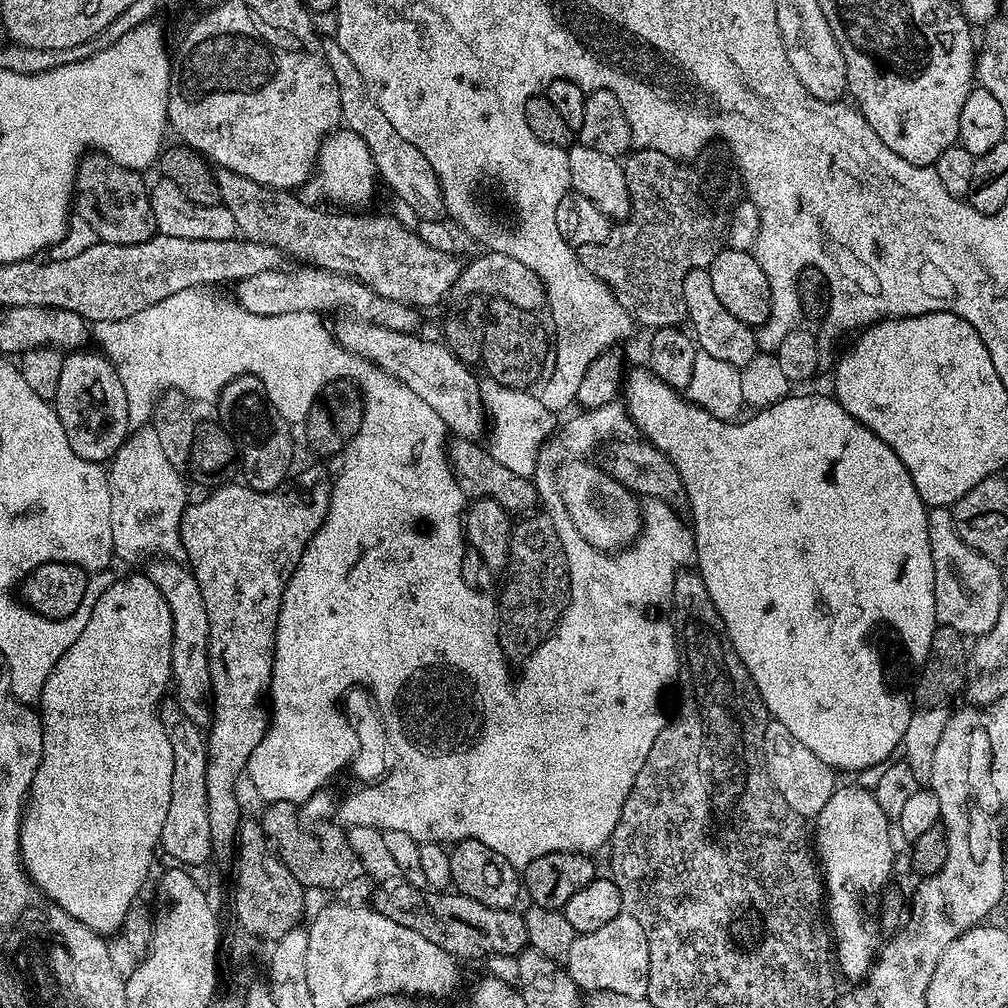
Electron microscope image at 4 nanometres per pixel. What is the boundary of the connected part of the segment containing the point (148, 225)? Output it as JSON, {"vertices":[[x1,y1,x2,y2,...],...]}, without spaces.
{"vertices":[[89,151,76,170,74,212,93,227,97,241,141,244,157,235,149,185,139,171,114,162,103,152]]}

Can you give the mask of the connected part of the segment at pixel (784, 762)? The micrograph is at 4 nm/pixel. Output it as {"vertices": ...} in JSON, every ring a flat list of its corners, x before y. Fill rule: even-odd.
{"vertices":[[769,719,764,735,764,759,768,766,768,776,778,794,782,794,787,805,800,816,815,818,822,806,826,806,826,802,830,802,830,798,836,793,837,769,822,762,822,758,818,758,818,754,813,754,807,746,802,746,802,742,798,742,798,738,794,738,794,734,790,734,786,726,782,726,782,722]]}

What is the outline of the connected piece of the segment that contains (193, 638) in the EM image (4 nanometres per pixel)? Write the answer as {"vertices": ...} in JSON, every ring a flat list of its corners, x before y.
{"vertices":[[156,558,147,565,146,574,150,578,150,582,154,582,154,586,158,586,158,590,162,590,162,594,170,606,170,614,172,615,171,687,174,689,174,698,182,706,182,710,186,713,186,718,190,718,190,722,194,722,199,728,204,730,212,723,212,704,209,703,212,694,212,679,210,678,212,663,208,657,210,618,206,618,206,602,202,598,202,590,192,574,191,567,181,564,172,558]]}

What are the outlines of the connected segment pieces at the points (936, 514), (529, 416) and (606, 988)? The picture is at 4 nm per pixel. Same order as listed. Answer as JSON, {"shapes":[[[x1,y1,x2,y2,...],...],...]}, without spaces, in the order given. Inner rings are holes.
{"shapes":[[[928,508,930,554,934,558,934,602,936,618,943,627,958,630,965,638,979,638,998,622,1000,608,1006,603,1001,569,990,558,982,558,958,534,948,508]],[[486,376,480,380,479,386,480,400,484,404,488,415,489,426,488,435,490,440,486,442,489,452,500,465,506,466,511,473,518,474,519,477,531,479,540,464,542,450,540,446,548,436,549,438,559,429,559,415,543,405,540,396,530,390,502,386,497,380]],[[622,910,618,918,610,918,606,926,598,926,598,930,593,932,579,933,570,946,566,969,570,978,585,993,613,992,647,996,650,946,646,942,646,934,642,931,642,922]]]}

